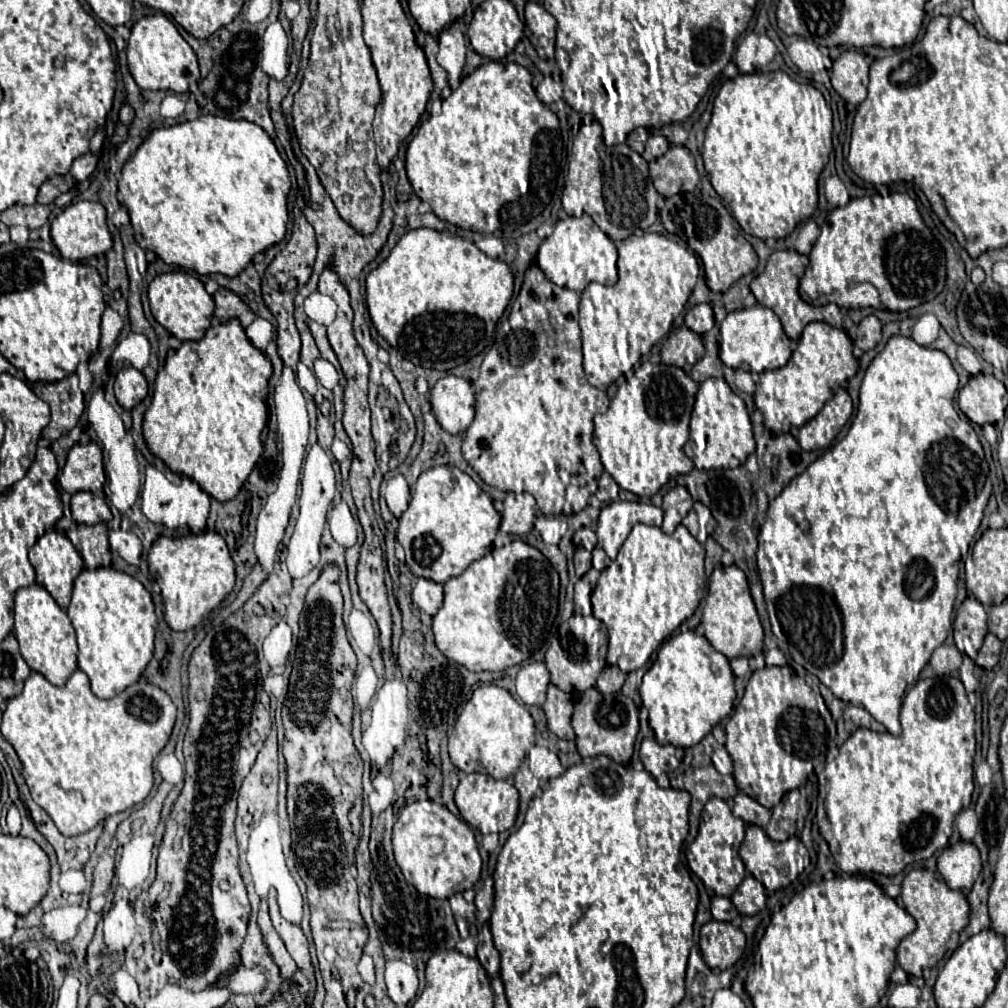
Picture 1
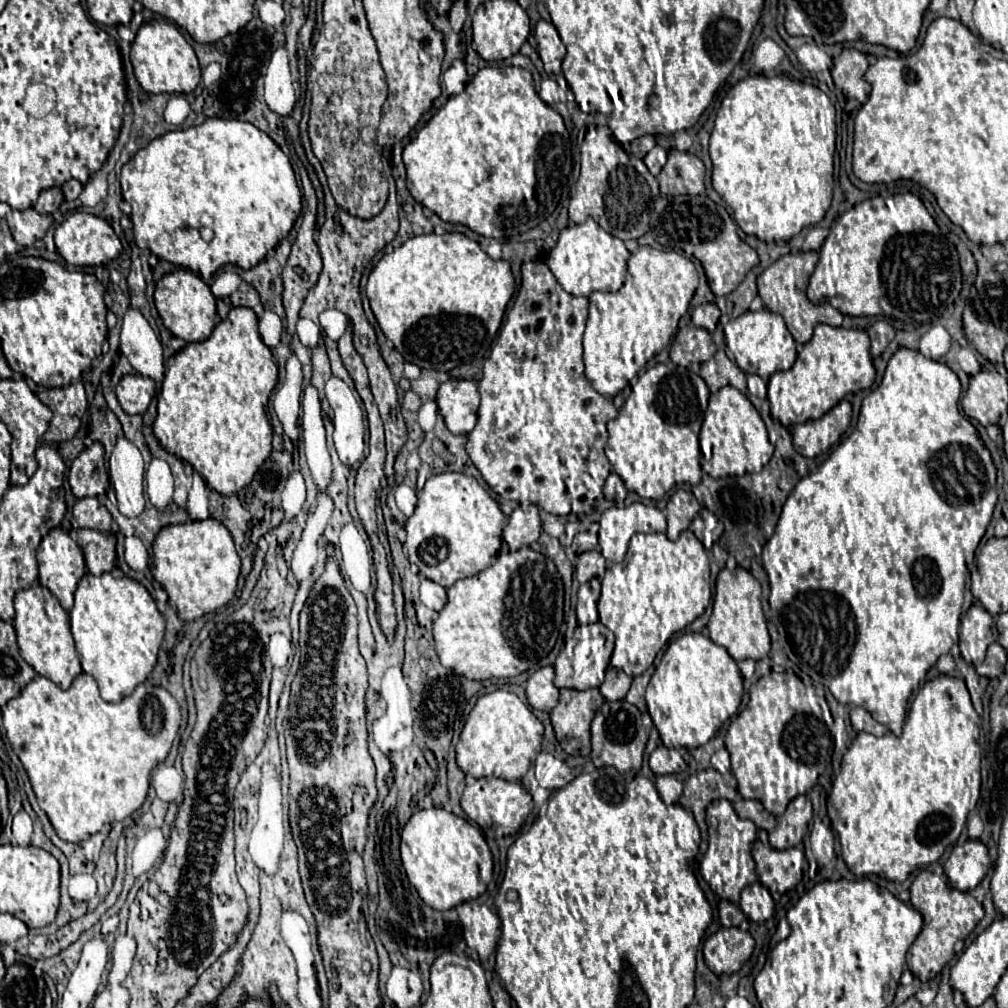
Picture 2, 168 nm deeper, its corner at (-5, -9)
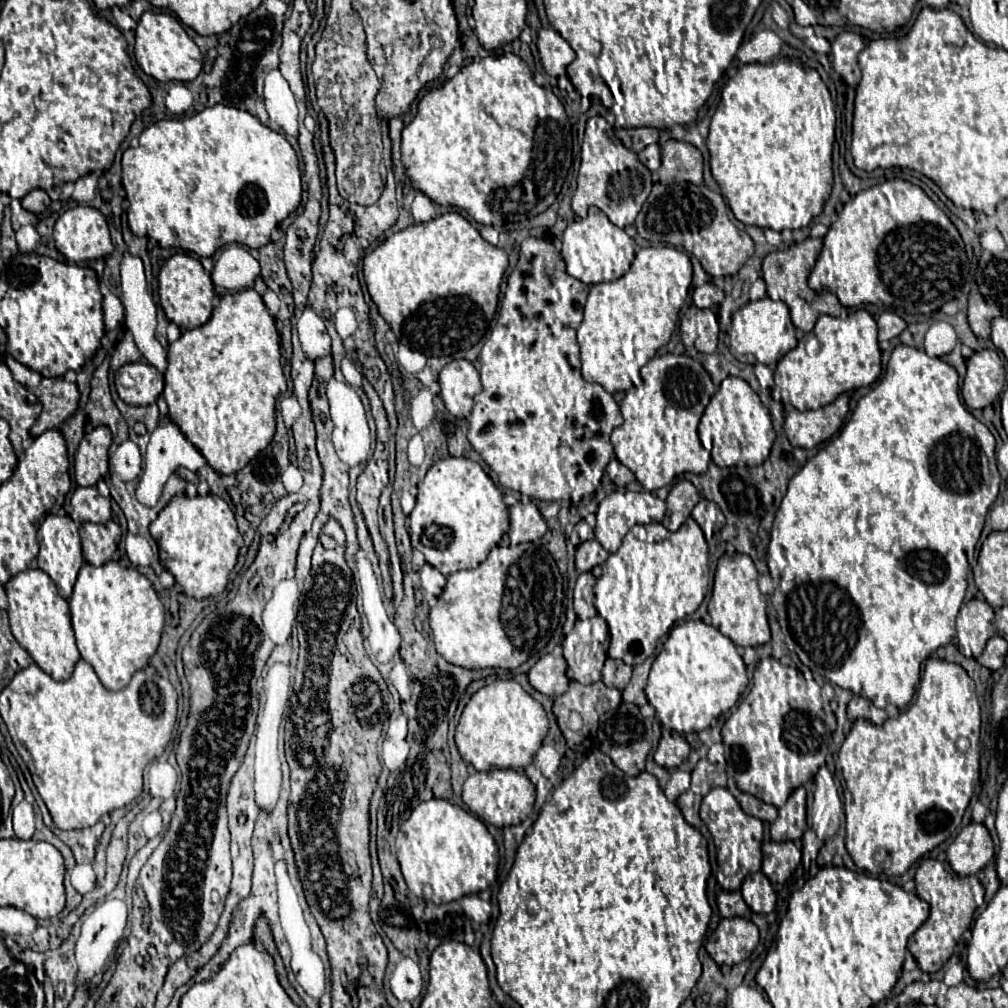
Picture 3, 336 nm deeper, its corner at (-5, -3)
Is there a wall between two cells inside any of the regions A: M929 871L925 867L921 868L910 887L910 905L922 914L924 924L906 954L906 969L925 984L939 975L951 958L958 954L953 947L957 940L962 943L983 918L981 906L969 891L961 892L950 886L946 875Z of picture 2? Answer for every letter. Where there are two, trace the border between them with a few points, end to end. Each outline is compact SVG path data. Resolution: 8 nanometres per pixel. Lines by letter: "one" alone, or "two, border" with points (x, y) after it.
A: one

